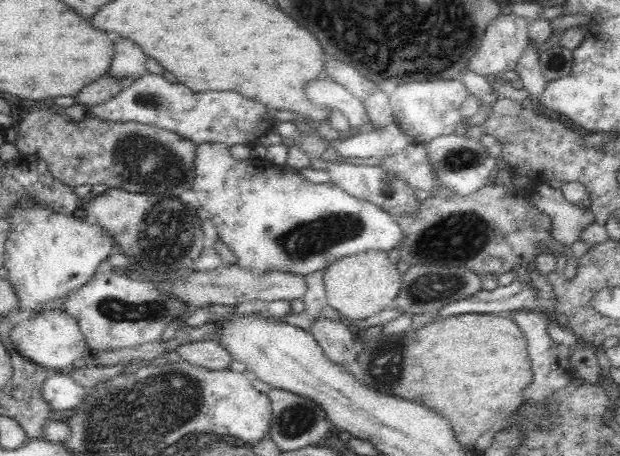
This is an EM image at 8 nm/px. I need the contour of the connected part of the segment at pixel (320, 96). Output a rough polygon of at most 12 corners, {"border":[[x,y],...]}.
{"border":[[331,78],[309,80],[311,103],[339,111],[351,127],[368,124],[363,103]]}

